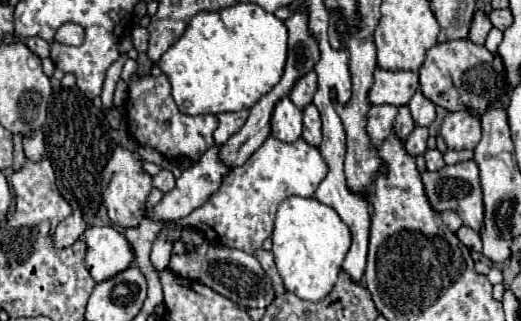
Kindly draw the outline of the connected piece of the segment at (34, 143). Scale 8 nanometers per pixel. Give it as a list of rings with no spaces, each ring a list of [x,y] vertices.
[[[37,130],[33,136],[25,134],[23,136],[23,148],[25,148],[25,156],[29,156],[29,160],[39,160],[45,152],[41,130]]]

